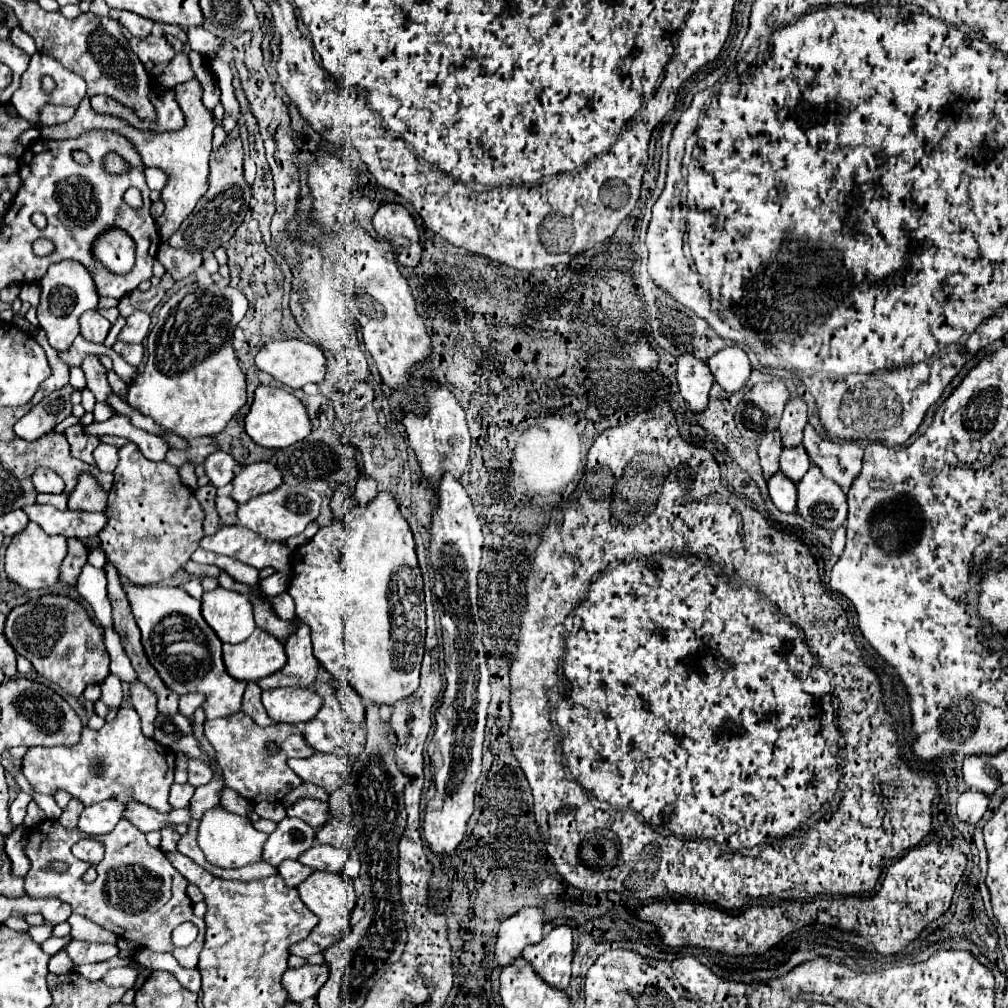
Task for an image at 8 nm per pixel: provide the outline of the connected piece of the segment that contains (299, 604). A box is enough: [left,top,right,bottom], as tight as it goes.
[288,493,426,703]

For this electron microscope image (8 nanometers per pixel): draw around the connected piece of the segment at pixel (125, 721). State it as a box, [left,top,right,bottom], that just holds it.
[22,707,176,813]

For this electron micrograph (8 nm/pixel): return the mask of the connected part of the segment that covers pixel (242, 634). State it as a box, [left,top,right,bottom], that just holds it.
[202,587,256,643]

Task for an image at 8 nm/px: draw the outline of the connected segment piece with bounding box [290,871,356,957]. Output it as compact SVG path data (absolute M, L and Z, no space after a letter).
M314 871L306 881L302 881L298 885L298 893L300 893L302 903L310 911L314 911L314 915L318 915L320 921L304 941L290 947L290 953L298 955L298 957L308 957L312 953L324 953L332 943L336 943L338 939L342 939L350 931L350 913L352 913L352 909L356 905L354 885L352 885L352 881L344 881L336 873Z

